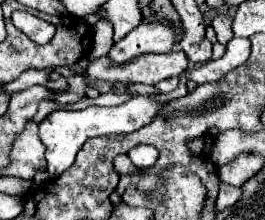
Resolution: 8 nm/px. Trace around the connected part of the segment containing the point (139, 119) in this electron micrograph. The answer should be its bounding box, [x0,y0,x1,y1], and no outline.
[38,97,164,179]

